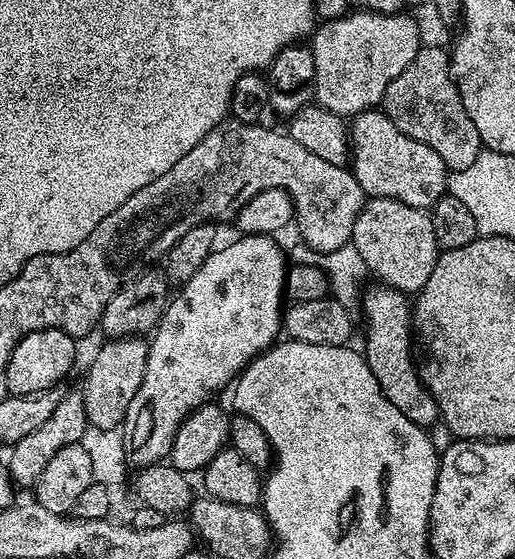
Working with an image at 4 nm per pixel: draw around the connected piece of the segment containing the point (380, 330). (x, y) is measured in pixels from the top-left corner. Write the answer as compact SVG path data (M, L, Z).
M376 286L363 296L365 304L365 348L363 355L371 374L375 374L375 382L383 390L383 394L402 412L412 424L430 426L438 423L439 413L437 403L433 395L425 389L425 383L421 380L418 365L413 364L411 348L411 325L413 313L411 300L406 293Z

